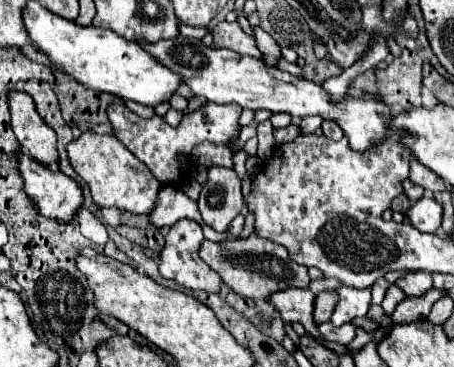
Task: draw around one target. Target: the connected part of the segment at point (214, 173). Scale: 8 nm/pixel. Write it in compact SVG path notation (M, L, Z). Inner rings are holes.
M221 166L209 168L209 178L203 184L197 206L207 226L217 232L227 232L231 220L241 212L243 206L237 174Z

